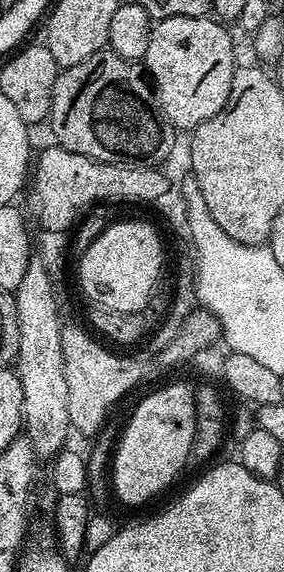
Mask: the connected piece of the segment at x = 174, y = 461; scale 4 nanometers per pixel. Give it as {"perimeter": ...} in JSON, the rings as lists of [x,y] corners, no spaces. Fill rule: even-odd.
{"perimeter":[[[167,384],[151,392],[131,412],[123,433],[114,441],[110,457],[110,491],[123,504],[135,508],[154,496],[159,496],[179,476],[179,471],[191,460],[191,446],[195,437],[195,388],[187,384]]]}

